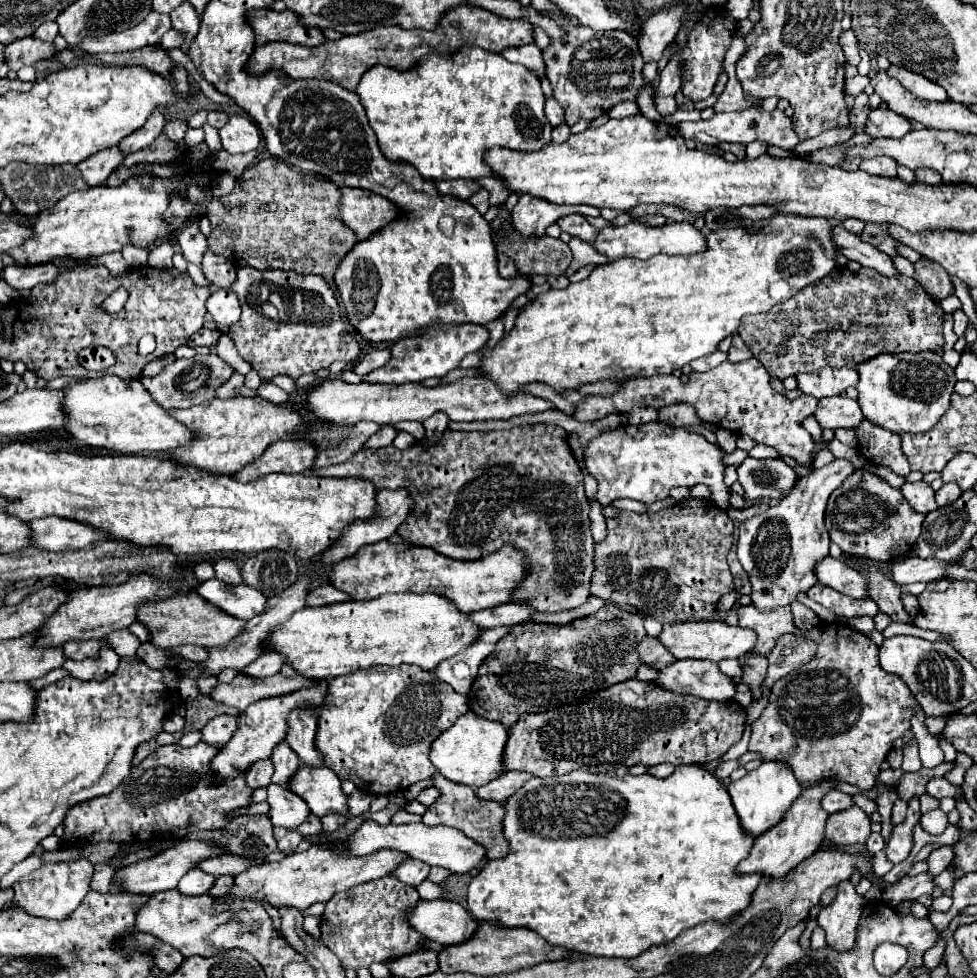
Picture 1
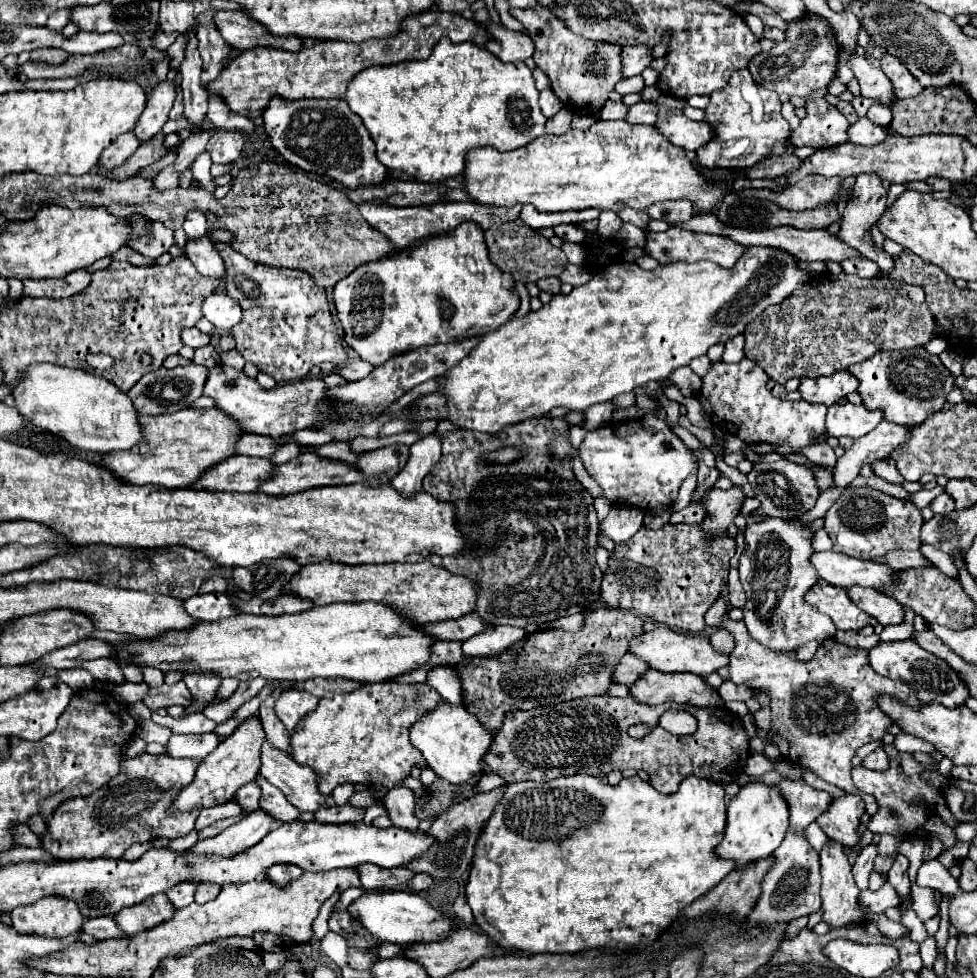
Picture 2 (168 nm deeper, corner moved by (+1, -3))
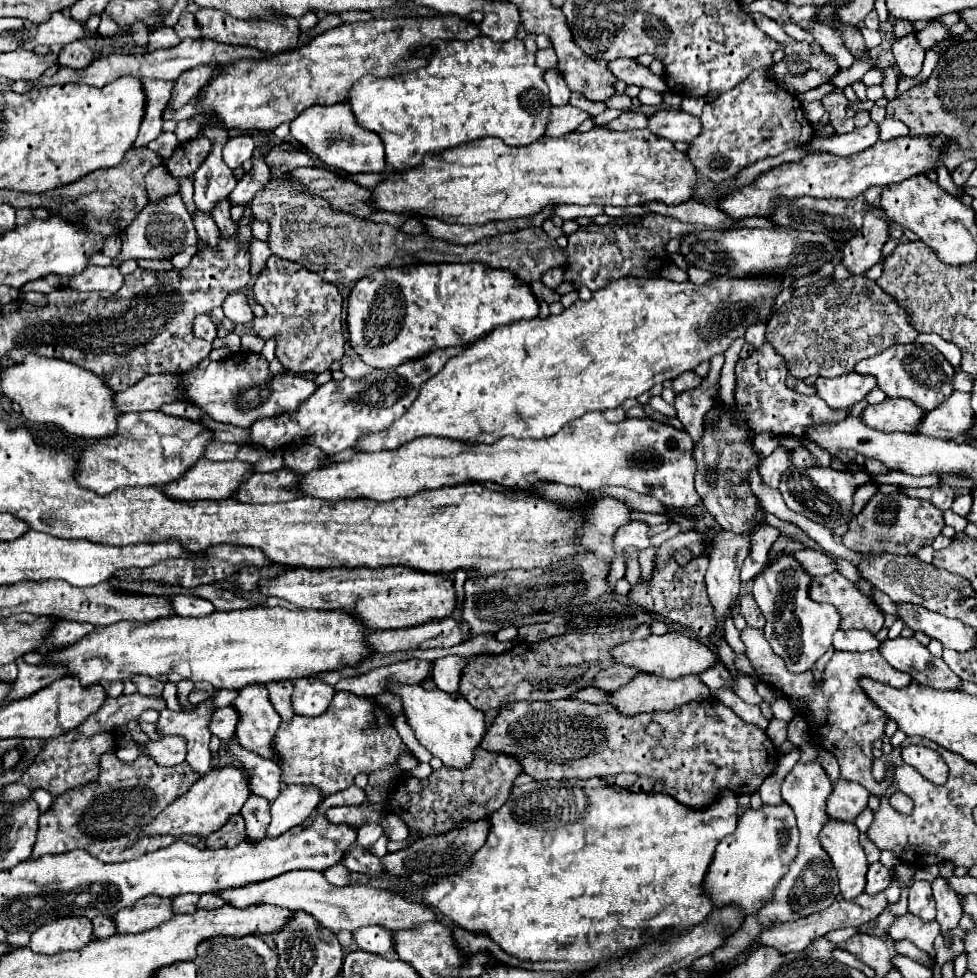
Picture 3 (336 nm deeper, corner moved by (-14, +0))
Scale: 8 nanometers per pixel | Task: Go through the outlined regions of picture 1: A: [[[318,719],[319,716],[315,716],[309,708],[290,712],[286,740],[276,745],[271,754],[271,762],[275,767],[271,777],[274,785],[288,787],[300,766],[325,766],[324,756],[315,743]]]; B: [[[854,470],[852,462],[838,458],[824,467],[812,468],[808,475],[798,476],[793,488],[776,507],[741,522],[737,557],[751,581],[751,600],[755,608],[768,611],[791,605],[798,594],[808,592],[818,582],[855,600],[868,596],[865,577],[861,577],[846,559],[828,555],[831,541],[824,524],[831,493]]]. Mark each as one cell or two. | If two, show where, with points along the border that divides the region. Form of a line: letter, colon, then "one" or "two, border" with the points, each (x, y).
A: two, border (286, 740), (285, 742), (297, 756), (301, 765)
B: two, border (827, 555), (813, 566), (813, 572), (819, 581)

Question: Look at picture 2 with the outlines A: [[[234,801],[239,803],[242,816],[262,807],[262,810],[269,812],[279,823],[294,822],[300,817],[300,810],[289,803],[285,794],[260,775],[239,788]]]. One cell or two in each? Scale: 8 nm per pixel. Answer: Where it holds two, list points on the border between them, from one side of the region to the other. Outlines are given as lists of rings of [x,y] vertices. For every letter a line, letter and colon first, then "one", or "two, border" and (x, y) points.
A: two, border (253, 781), (260, 789), (260, 806)

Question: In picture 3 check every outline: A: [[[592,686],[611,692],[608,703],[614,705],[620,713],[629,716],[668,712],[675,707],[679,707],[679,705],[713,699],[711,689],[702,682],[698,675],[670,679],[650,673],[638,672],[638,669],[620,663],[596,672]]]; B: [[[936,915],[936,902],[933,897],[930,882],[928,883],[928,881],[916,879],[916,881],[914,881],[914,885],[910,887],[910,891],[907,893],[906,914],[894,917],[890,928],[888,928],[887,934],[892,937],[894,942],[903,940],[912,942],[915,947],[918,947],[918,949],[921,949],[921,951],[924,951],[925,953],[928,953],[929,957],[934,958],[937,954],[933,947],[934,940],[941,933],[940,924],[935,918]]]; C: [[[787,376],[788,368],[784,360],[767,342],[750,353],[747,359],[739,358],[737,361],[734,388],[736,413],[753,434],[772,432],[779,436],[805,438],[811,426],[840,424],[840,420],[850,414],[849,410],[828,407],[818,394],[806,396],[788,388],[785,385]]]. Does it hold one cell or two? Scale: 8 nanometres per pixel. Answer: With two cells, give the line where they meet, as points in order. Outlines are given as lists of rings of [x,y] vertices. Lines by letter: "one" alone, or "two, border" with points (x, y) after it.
A: two, border (639, 673), (625, 684), (612, 693)
B: two, border (907, 912), (916, 914), (925, 920), (934, 919)
C: one

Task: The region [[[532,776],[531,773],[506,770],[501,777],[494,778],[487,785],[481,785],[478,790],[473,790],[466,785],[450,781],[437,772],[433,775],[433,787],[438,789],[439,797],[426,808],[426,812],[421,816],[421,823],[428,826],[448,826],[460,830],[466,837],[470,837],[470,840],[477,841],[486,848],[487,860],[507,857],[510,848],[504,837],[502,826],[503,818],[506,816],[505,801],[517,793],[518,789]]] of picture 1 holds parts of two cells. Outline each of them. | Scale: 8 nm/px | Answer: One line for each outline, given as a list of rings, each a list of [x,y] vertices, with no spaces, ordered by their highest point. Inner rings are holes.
[[[507,771],[501,777],[494,778],[487,785],[481,785],[476,790],[476,796],[489,801],[506,801],[517,793],[518,789],[532,777],[531,773],[522,771]]]
[[[440,772],[433,775],[433,782],[433,787],[439,791],[439,797],[426,808],[426,812],[421,816],[421,823],[428,826],[448,826],[460,830],[466,837],[470,837],[470,840],[477,841],[486,848],[487,860],[507,857],[510,848],[504,837],[502,826],[503,818],[506,816],[505,801],[489,801],[478,798],[476,790],[446,779],[440,775]]]

